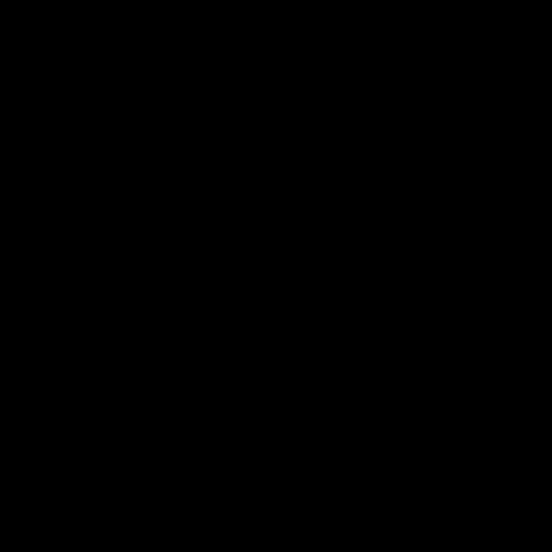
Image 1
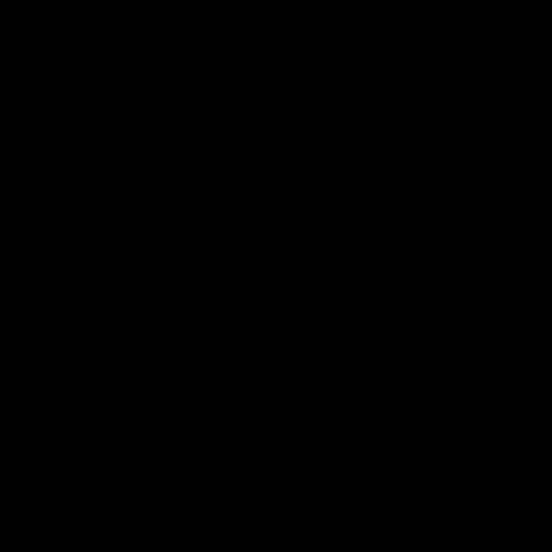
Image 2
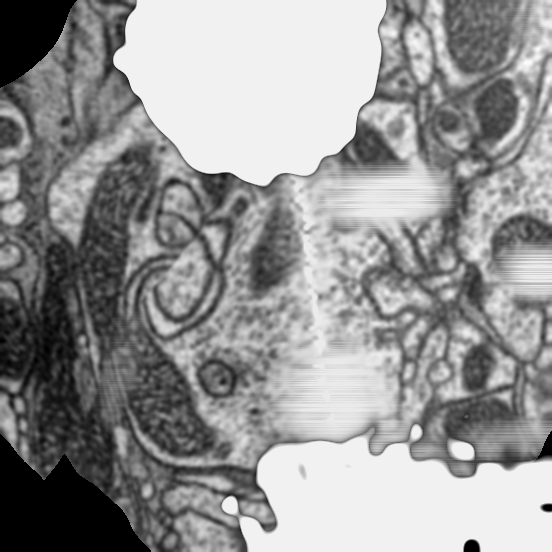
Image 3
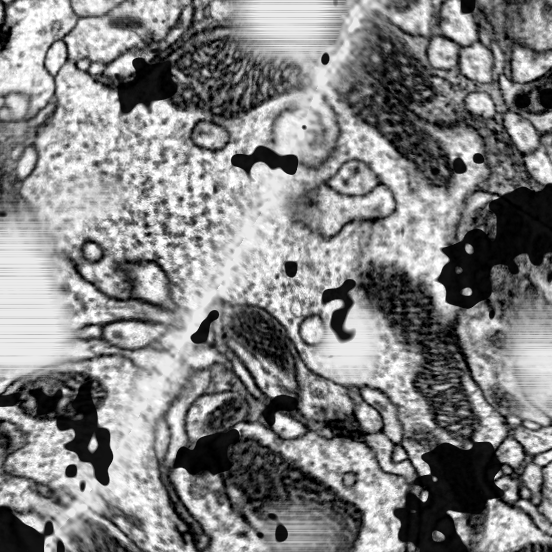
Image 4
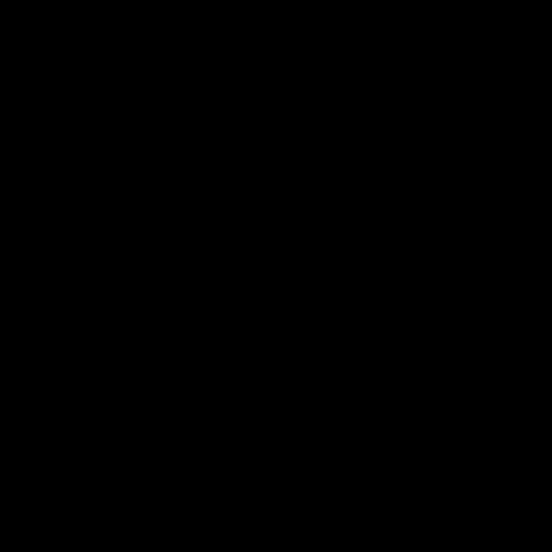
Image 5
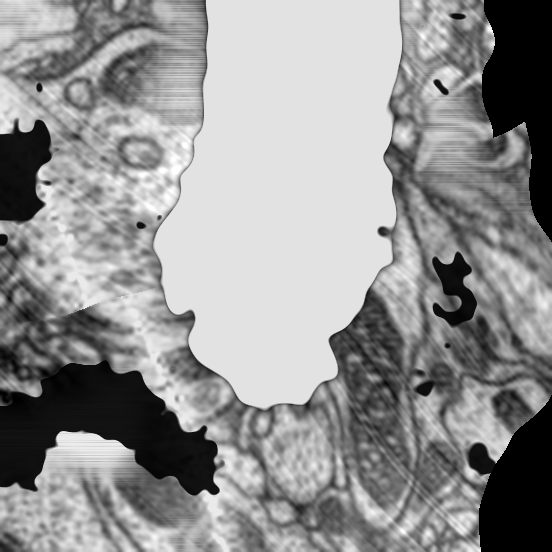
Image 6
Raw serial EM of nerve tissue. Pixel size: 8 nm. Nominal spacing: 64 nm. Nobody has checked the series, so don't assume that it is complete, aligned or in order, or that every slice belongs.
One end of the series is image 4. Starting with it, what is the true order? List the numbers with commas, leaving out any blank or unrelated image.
4, 3, 6

